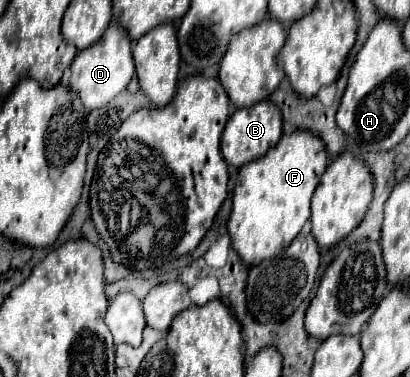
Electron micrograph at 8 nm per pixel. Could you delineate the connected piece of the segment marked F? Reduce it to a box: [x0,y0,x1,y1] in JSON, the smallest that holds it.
[228,131,324,265]

